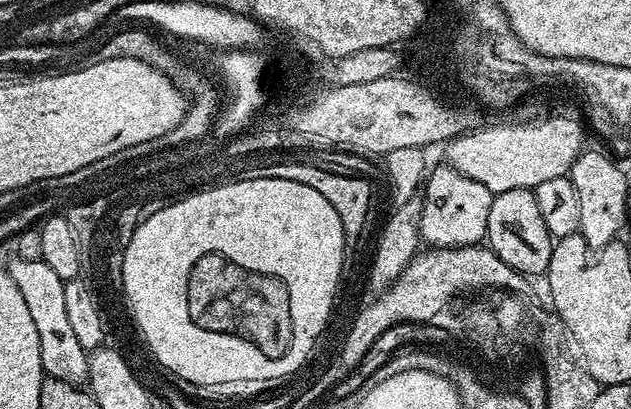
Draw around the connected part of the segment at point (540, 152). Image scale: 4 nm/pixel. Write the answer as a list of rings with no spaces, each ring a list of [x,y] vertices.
[[[552,117],[538,123],[482,125],[445,144],[445,162],[464,176],[486,185],[493,194],[508,189],[536,188],[549,178],[568,175],[585,148],[583,122]]]

